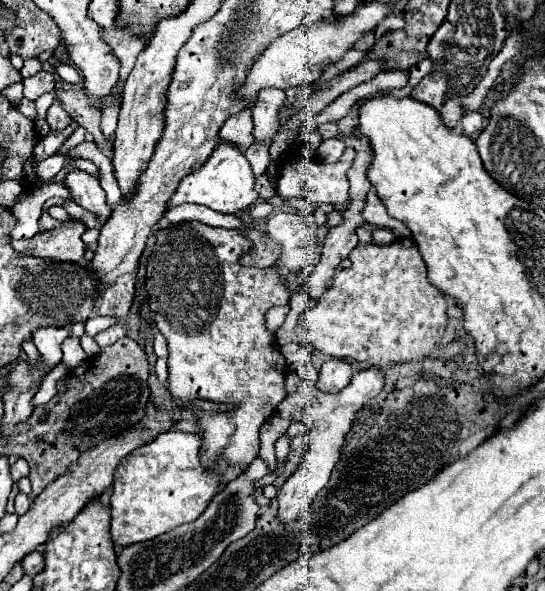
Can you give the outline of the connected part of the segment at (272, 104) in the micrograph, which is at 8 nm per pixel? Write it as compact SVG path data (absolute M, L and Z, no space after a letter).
M264 89L256 109L252 109L254 117L254 143L268 143L272 145L274 137L280 133L282 125L278 121L278 111L286 101L286 93L278 89Z

